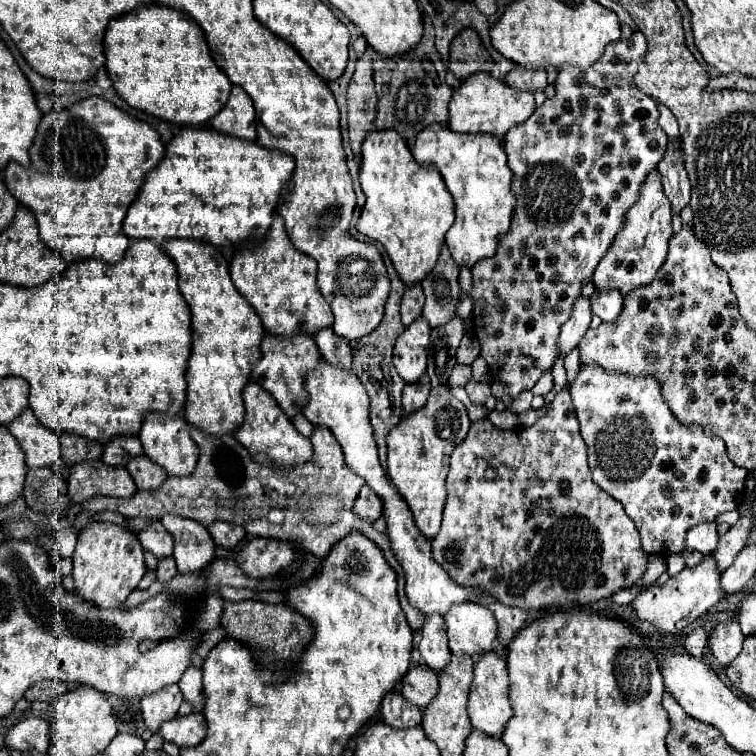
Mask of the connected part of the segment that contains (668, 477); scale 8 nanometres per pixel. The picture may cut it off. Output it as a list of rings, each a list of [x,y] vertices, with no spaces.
[[[581,365],[569,393],[581,423],[581,437],[587,443],[593,481],[623,505],[641,533],[643,551],[657,555],[679,553],[691,527],[713,523],[717,515],[741,505],[749,471],[729,461],[725,443],[719,437],[705,433],[699,425],[681,425],[665,405],[661,383],[655,377],[625,377],[625,373],[605,373],[601,365]]]

